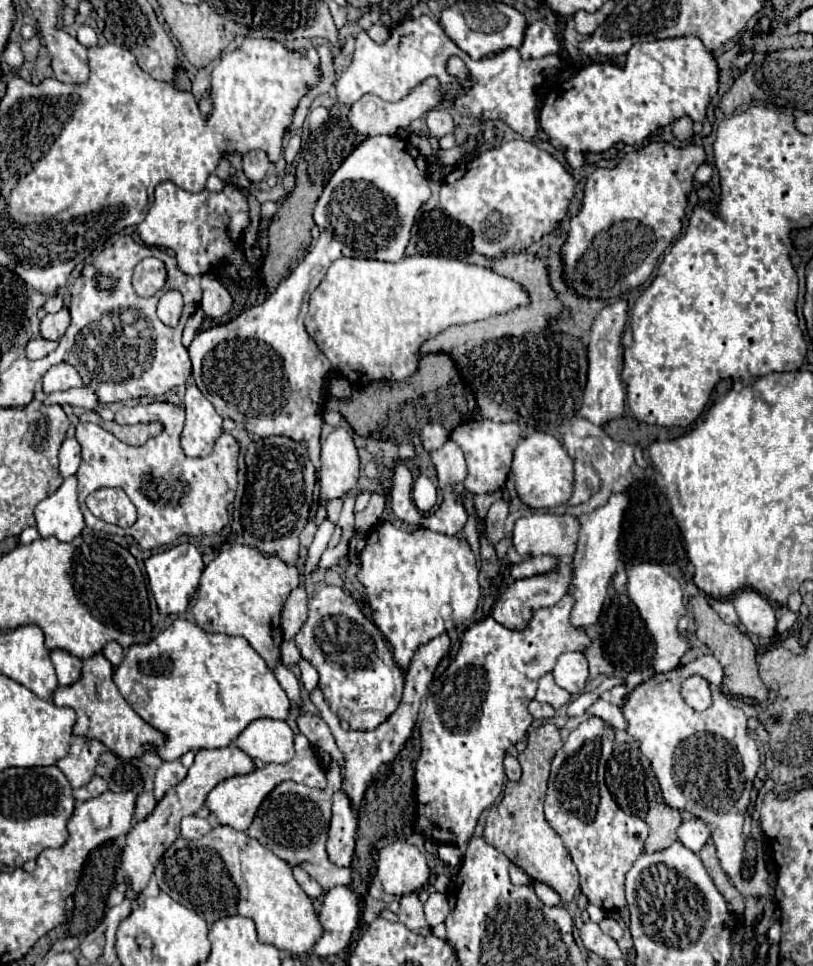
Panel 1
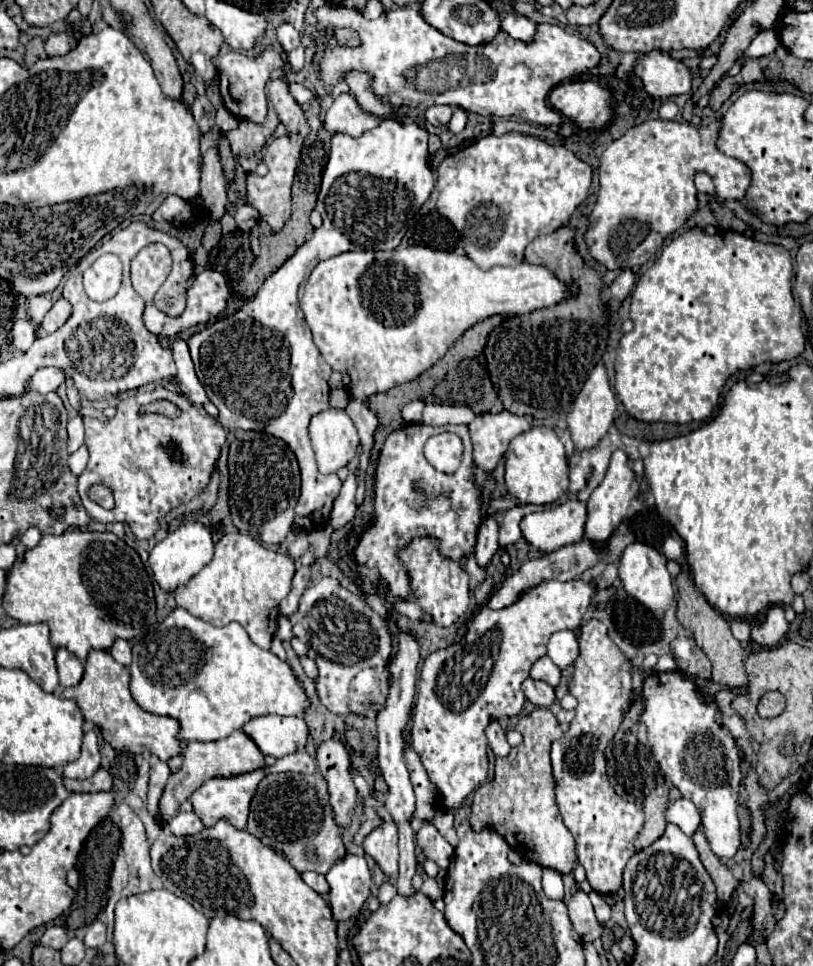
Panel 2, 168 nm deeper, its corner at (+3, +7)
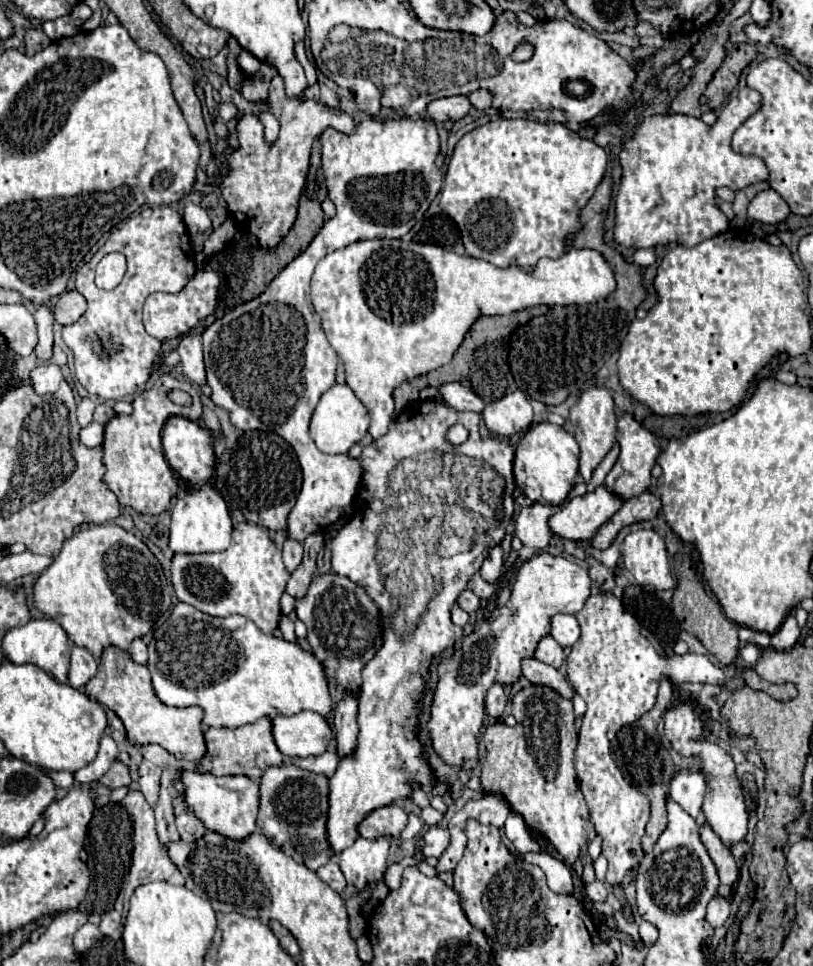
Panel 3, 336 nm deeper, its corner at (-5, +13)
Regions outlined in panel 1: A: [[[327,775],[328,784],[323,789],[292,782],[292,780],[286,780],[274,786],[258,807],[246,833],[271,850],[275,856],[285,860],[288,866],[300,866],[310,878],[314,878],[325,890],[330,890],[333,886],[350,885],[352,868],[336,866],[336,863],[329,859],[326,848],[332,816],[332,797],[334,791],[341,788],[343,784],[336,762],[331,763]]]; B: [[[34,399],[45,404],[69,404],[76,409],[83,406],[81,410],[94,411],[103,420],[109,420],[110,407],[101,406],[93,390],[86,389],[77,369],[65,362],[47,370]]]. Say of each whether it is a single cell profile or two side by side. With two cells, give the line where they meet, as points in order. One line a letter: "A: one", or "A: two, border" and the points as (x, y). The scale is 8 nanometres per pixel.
A: one
B: two, border (84, 385), (52, 393), (46, 393), (40, 389)

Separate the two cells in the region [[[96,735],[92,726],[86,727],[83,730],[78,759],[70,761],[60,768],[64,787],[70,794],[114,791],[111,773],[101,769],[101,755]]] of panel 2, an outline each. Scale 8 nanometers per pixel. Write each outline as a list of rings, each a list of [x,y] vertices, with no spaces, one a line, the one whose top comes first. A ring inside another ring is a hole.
[[[92,726],[83,730],[81,752],[78,759],[66,763],[60,768],[63,778],[73,780],[89,779],[98,768],[101,768],[101,755],[99,753],[99,742],[97,733]]]
[[[98,768],[89,779],[73,780],[63,778],[64,787],[71,793],[92,793],[99,791],[114,791],[113,778],[109,771]]]

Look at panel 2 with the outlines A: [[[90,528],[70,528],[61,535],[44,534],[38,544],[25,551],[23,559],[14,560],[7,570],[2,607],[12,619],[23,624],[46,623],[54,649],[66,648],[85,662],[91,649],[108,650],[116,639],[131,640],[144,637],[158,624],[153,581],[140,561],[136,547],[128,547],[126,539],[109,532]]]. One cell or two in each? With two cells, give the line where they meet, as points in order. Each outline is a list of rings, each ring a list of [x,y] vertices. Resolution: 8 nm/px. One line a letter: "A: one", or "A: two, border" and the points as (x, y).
A: one

